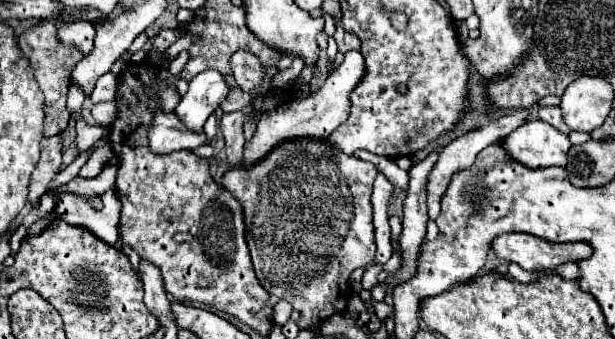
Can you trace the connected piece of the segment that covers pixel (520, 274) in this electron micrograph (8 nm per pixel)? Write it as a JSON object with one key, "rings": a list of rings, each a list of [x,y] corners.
{"rings":[[[510,263],[508,265],[508,272],[512,279],[522,281],[522,283],[534,283],[534,281],[540,279],[540,273],[528,273],[528,271],[524,271],[522,267],[518,267],[516,263]]]}

